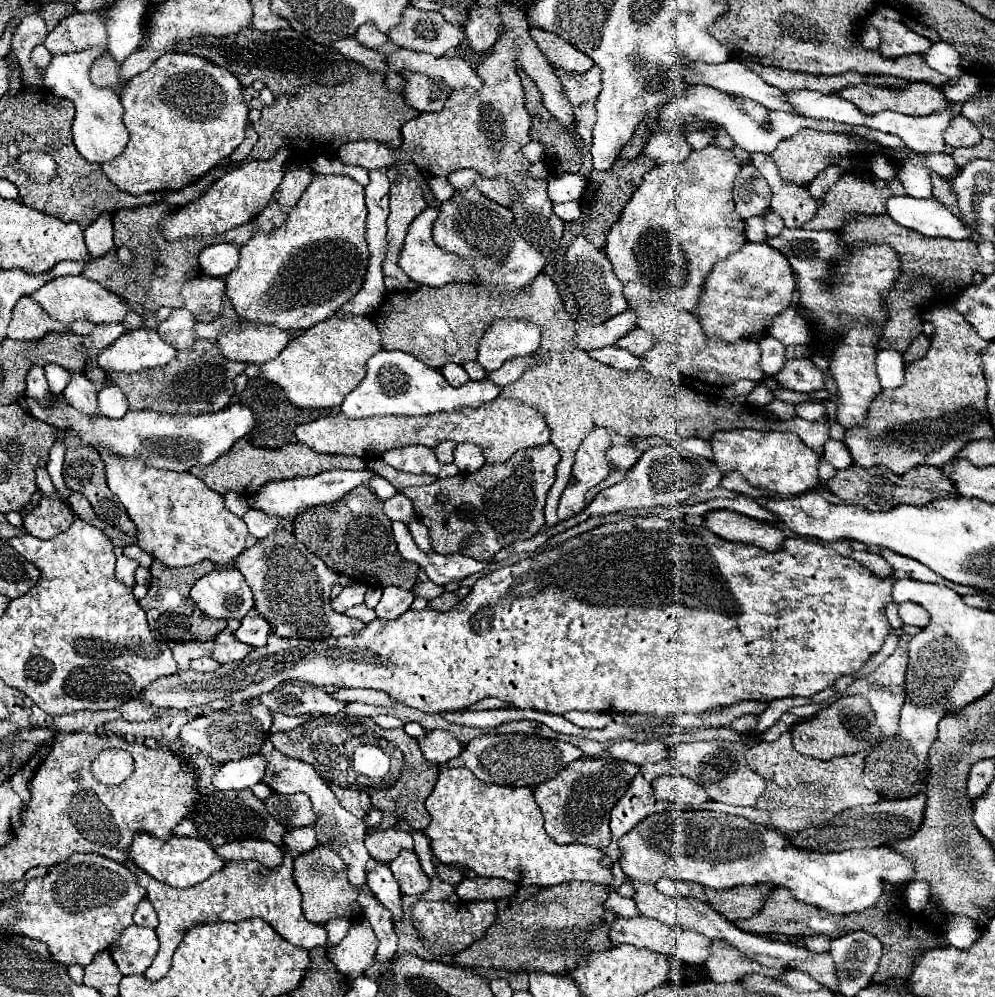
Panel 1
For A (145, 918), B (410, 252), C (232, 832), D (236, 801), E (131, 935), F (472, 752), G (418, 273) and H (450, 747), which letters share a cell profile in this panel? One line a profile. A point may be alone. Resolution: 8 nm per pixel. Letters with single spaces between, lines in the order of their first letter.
A
B G
C D
E
F
H

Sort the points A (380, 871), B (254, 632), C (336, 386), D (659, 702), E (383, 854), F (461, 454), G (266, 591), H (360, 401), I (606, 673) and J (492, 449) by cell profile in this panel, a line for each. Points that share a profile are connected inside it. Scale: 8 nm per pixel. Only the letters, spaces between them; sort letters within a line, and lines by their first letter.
A
B
C
D I
E
F
G
H
J

